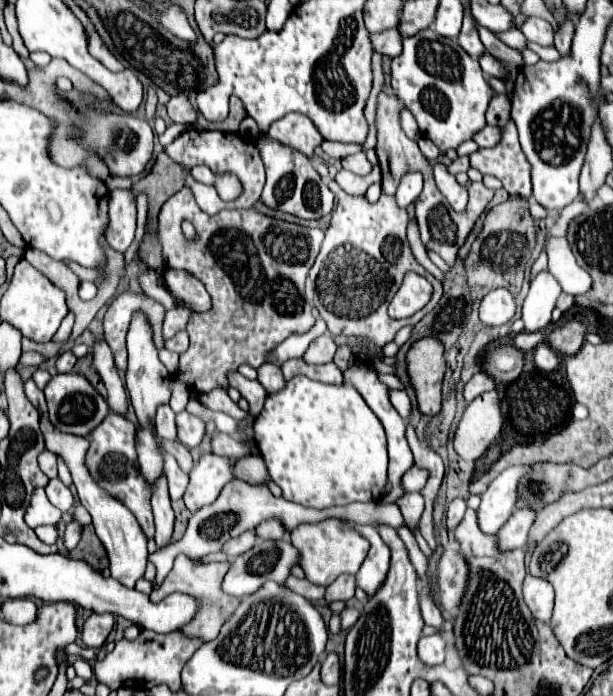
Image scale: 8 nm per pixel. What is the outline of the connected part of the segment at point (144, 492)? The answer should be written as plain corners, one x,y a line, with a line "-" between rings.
110,412
106,416
106,420
92,432
92,440
90,440
90,450
86,454
86,462
90,468
90,474
94,476
94,480
108,490
114,498
118,498
140,522
144,534
148,538
154,536
154,520
152,520
152,510
150,510
150,494
152,494
152,486
148,486
142,478
142,474
138,472
138,460
136,460
136,448
134,448
134,434
136,434
136,426

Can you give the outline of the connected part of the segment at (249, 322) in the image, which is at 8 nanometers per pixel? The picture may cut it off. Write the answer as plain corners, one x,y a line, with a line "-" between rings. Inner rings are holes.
186,186
180,192
176,192
172,198
168,198
168,202
162,206
158,216
158,236
164,250
166,266
194,272
196,278
204,282
208,294
212,296
212,310
196,314
188,324
190,348
184,354
180,354
180,366
176,378
182,380
190,390
210,392
216,386
228,388
226,382
228,370
236,370
244,362
248,362
252,368
260,368
262,364
268,362
270,352
290,334
304,334
314,326
316,318
312,314
312,308
306,306
302,288
308,270
312,268
312,262
320,252
320,244
324,240
322,228
308,228
308,226
276,220
254,208
222,210
214,216
208,216
196,206
196,200
192,198
192,190
188,190
-
184,220
190,220
198,230
200,236
198,242
192,244
184,242
180,230
180,224

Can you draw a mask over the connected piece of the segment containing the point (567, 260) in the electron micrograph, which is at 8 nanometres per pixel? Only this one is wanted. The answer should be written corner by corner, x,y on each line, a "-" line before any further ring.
548,236
548,268
562,284
562,290
568,294
586,294
592,290
590,274
578,266
568,240

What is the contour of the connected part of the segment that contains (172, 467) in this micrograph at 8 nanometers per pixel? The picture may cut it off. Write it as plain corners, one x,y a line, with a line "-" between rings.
162,452
162,454
164,454
164,474
168,478
170,498
172,500
180,500
182,494
184,494
184,490
186,490
186,486
188,486
188,474
184,474
178,468
178,464
176,464
176,460
172,456
168,456
166,452

